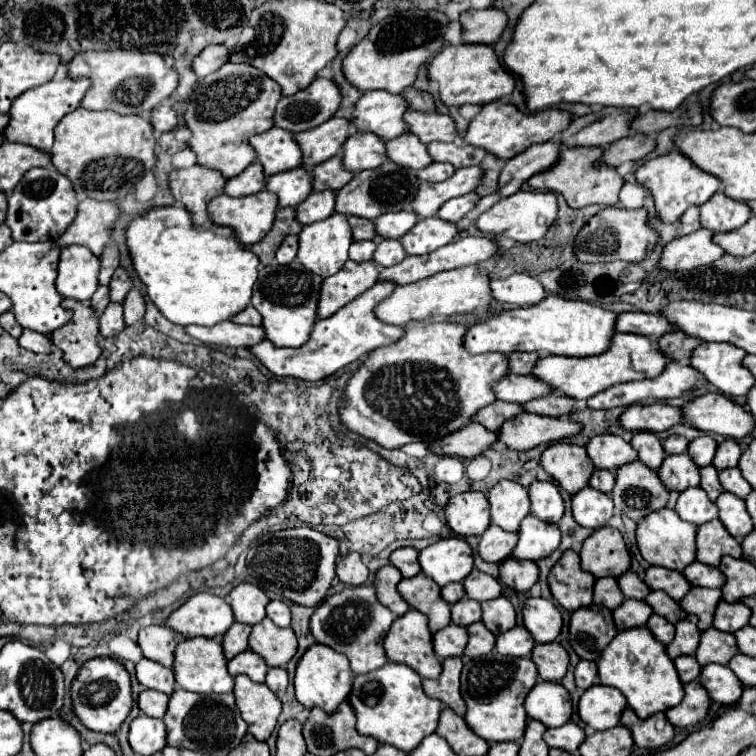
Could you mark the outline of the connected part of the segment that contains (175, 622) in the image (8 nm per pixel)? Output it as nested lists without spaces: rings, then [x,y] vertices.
[[[196,593],[176,611],[170,613],[166,625],[182,637],[220,637],[234,623],[232,607],[226,599],[212,593]]]

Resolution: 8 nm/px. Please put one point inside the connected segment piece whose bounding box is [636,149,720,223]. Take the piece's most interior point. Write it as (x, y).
(676, 183)

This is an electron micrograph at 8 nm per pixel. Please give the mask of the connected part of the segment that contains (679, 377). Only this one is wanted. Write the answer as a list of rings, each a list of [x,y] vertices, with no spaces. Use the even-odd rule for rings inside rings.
[[[670,361],[660,377],[644,379],[640,383],[622,383],[602,391],[588,399],[590,409],[612,409],[618,405],[632,405],[628,401],[646,401],[646,399],[674,399],[690,395],[706,383],[694,367],[682,367],[676,361]]]

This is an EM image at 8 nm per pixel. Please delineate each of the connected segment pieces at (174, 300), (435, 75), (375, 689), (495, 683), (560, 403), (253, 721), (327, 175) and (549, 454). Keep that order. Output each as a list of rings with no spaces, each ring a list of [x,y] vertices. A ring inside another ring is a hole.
[[[172,205],[156,207],[136,217],[130,223],[126,237],[130,255],[134,259],[134,269],[138,277],[146,283],[150,299],[168,321],[178,325],[216,325],[232,319],[234,315],[244,311],[244,307],[250,305],[260,261],[238,239],[234,239],[236,233],[230,227],[220,227],[214,223],[210,223],[208,227],[196,227],[188,211],[184,211],[184,207]]]
[[[484,43],[448,45],[432,59],[428,67],[428,77],[440,85],[440,99],[446,105],[466,105],[466,103],[486,105],[510,97],[516,87],[514,75],[502,67],[494,47]]]
[[[386,663],[372,673],[356,675],[348,703],[356,711],[356,729],[360,735],[370,735],[378,743],[394,745],[404,753],[410,753],[426,735],[436,731],[438,715],[442,709],[438,699],[430,699],[422,691],[422,677],[410,667],[396,663]]]
[[[496,651],[484,657],[462,657],[464,669],[460,677],[460,693],[466,701],[464,721],[468,727],[488,743],[522,741],[528,715],[524,711],[524,697],[538,681],[538,671],[532,659],[504,657]]]
[[[546,395],[546,397],[540,397],[538,401],[530,401],[528,405],[524,403],[522,407],[526,407],[526,411],[530,413],[540,413],[540,415],[550,415],[550,417],[564,417],[564,415],[570,415],[576,411],[576,401],[574,399],[568,399],[568,397],[560,397],[560,395]]]
[[[236,675],[234,683],[236,705],[248,723],[248,733],[258,741],[266,741],[278,723],[280,699],[264,683],[252,683],[248,675]]]
[[[332,157],[320,165],[314,167],[312,171],[312,185],[314,185],[314,191],[324,191],[324,189],[340,189],[344,187],[350,179],[354,177],[352,171],[344,171],[342,163],[340,163],[340,157]]]
[[[570,443],[550,445],[542,453],[540,463],[544,471],[560,485],[560,489],[568,491],[570,495],[584,489],[594,471],[594,465],[588,459],[586,449]]]

